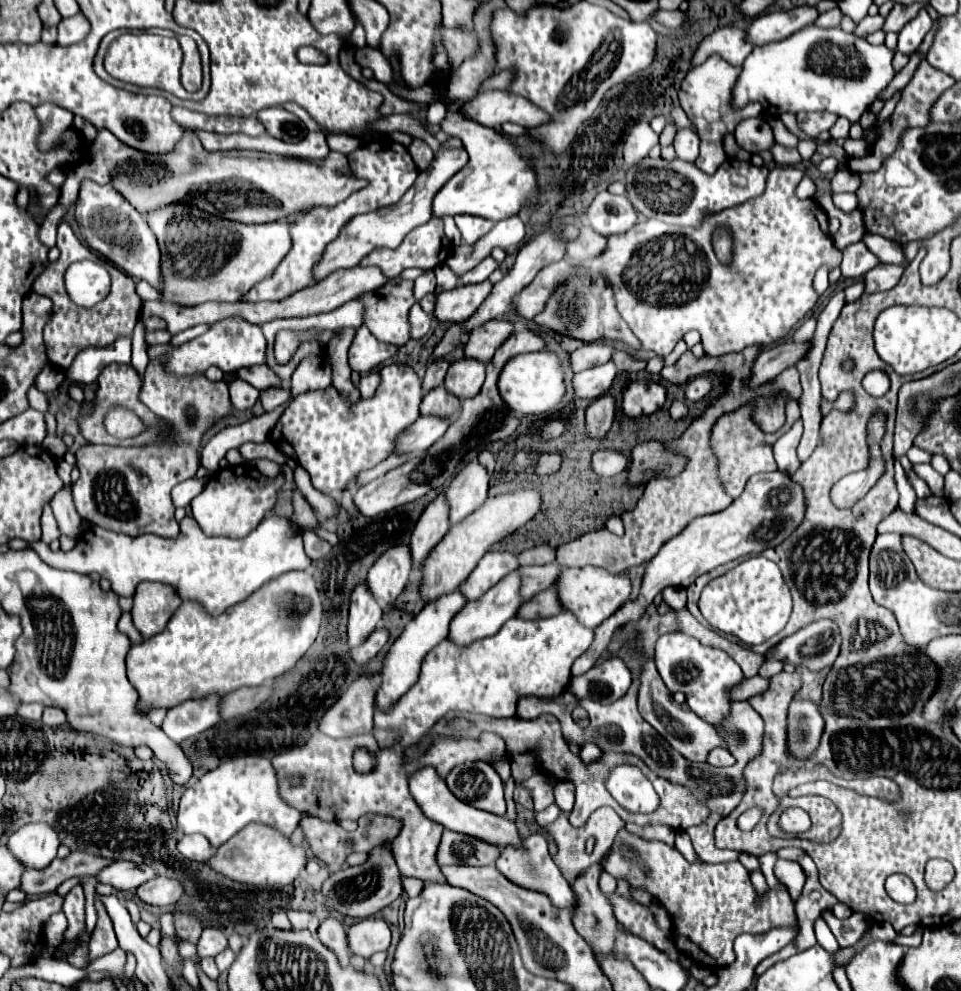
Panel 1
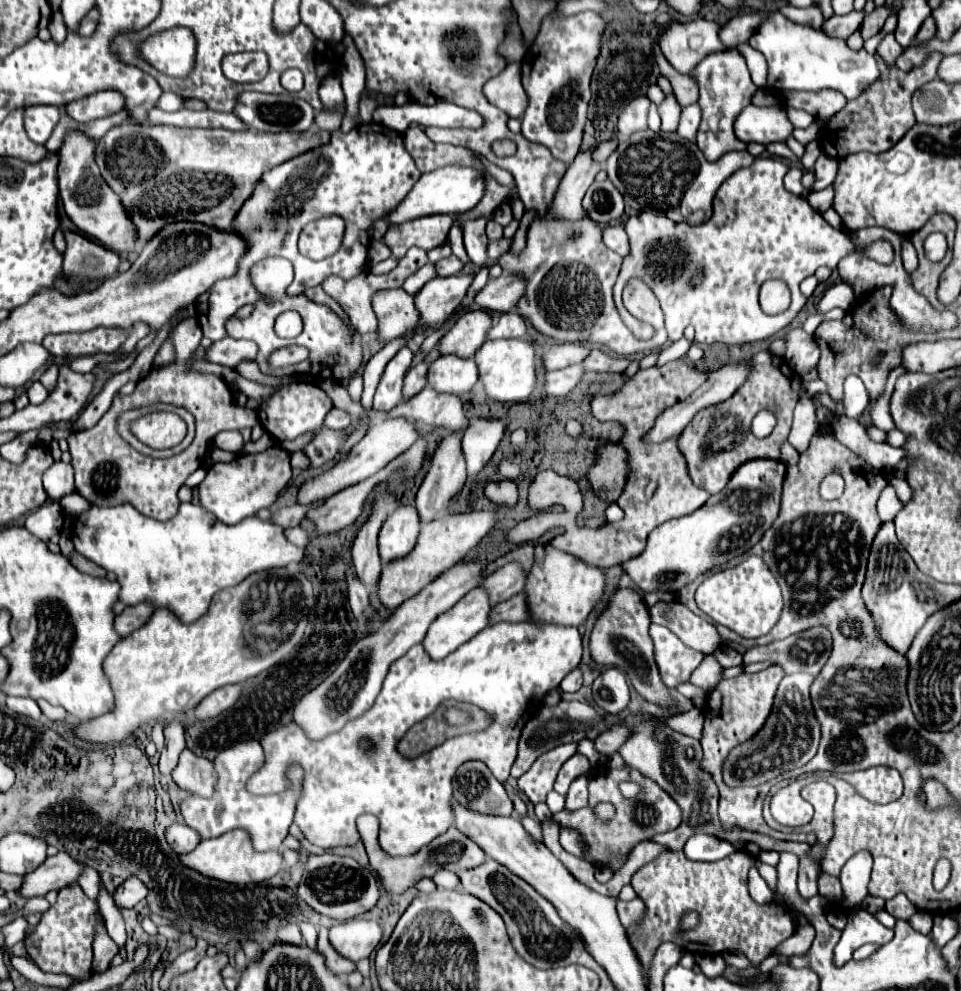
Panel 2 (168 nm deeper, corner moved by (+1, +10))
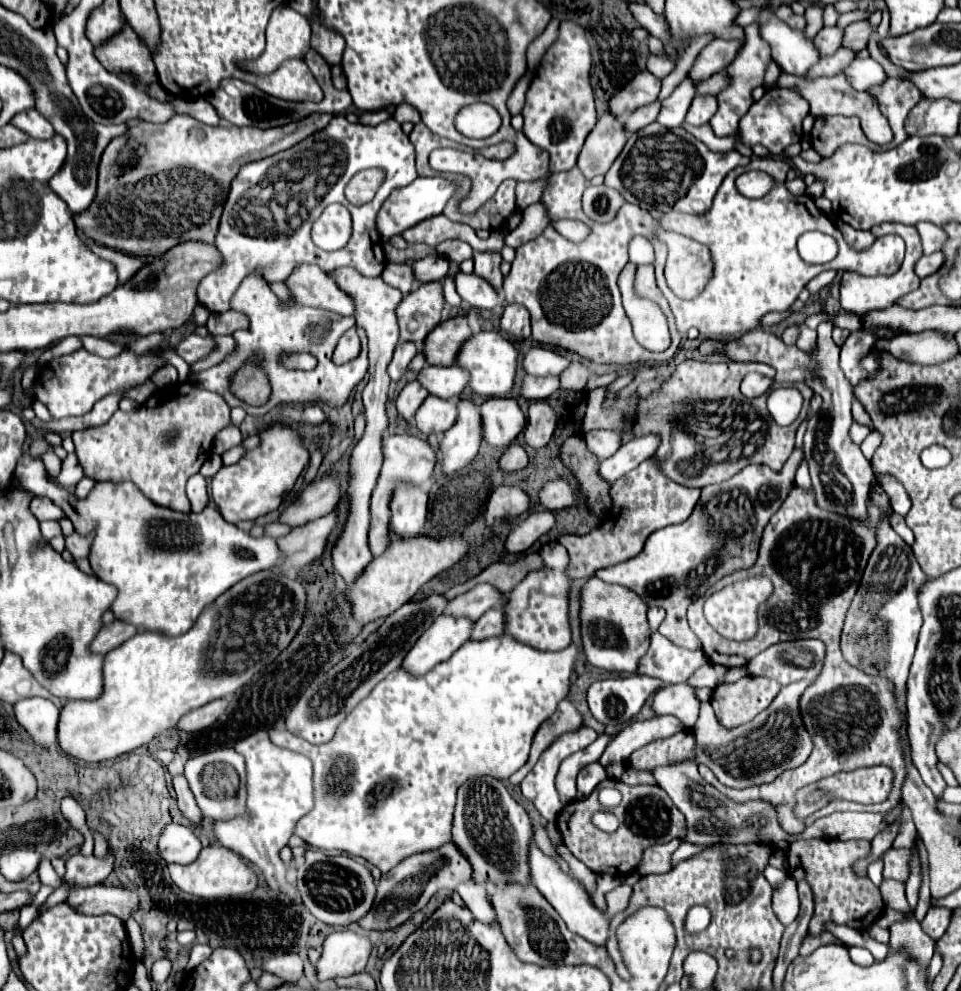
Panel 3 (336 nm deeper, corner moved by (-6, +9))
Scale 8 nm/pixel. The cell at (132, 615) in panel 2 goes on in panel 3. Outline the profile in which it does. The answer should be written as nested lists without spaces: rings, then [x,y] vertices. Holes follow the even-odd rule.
[[[115,620],[113,624],[103,626],[103,628],[99,630],[99,634],[95,636],[95,640],[93,640],[93,644],[91,644],[91,650],[97,652],[97,654],[107,654],[107,650],[113,650],[113,648],[121,646],[125,640],[129,640],[129,638],[135,636],[137,632],[139,632],[139,628],[135,628],[133,624]]]

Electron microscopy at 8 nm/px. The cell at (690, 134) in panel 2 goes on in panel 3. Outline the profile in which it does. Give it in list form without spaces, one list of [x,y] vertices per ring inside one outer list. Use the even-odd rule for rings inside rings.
[[[695,96],[687,116],[685,116],[685,122],[691,124],[691,126],[703,126],[711,120],[711,116],[717,112],[717,100],[715,96]]]

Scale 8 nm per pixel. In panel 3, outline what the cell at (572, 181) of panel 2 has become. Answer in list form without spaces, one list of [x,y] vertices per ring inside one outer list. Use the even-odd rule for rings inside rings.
[[[605,114],[597,120],[595,128],[589,132],[585,146],[579,154],[577,166],[587,180],[597,174],[605,174],[613,160],[619,156],[627,142],[627,134],[615,116]]]

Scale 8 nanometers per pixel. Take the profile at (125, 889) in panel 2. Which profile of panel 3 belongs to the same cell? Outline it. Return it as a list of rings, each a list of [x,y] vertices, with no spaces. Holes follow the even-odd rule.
[[[97,884],[71,892],[67,902],[83,914],[109,912],[113,916],[119,916],[123,922],[127,922],[139,908],[137,892],[131,892],[129,888],[123,886],[107,886],[107,884]]]

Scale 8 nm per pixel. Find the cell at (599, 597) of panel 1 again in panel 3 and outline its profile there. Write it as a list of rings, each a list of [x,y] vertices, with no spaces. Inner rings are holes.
[[[549,542],[539,550],[543,558],[543,568],[531,572],[517,588],[511,590],[509,602],[507,602],[507,628],[515,640],[529,644],[537,650],[563,650],[571,642],[571,626],[569,626],[569,590],[571,590],[571,576],[567,574],[569,568],[569,554],[559,542]]]

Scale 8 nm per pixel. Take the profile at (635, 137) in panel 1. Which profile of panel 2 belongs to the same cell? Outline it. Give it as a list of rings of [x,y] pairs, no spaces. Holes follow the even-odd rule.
[[[636,95],[636,99],[632,99],[624,111],[618,115],[618,131],[628,137],[632,135],[632,131],[640,131],[646,129],[646,115],[648,115],[648,107],[650,107],[650,99],[646,95]]]

